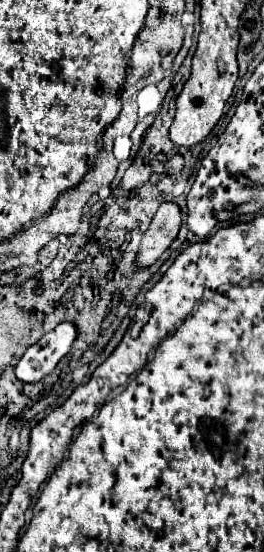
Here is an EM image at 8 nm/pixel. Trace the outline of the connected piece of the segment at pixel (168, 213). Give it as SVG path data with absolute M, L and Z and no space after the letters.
M172 201L162 203L148 227L148 231L142 237L142 243L136 251L136 259L132 263L134 269L148 269L156 263L156 259L170 247L170 243L176 239L178 229L182 223L180 207Z

